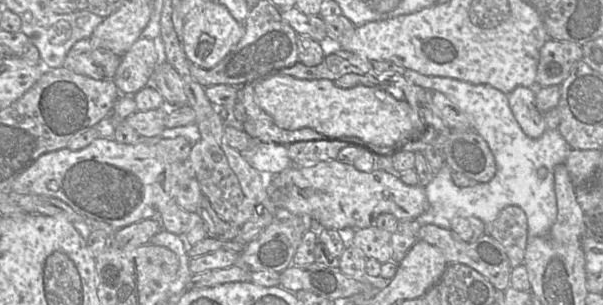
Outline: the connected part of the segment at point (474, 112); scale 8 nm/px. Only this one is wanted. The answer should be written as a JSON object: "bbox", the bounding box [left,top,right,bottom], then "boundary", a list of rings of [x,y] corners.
{"bbox":[405,69,571,238],"boundary":[[[406,69],[405,79],[428,91],[438,91],[445,94],[470,120],[471,128],[475,130],[488,144],[496,162],[496,173],[487,183],[478,183],[469,187],[458,187],[452,180],[452,169],[444,165],[435,175],[432,181],[424,187],[428,210],[417,217],[421,226],[436,225],[443,229],[450,229],[451,222],[455,217],[476,217],[489,224],[496,219],[499,212],[507,206],[518,206],[526,214],[528,225],[528,238],[547,236],[557,217],[557,203],[554,191],[554,168],[565,163],[571,147],[562,135],[555,135],[550,130],[545,131],[541,137],[533,139],[528,137],[520,127],[508,102],[508,94],[490,85],[471,84],[455,78],[426,76],[416,71]]]}

